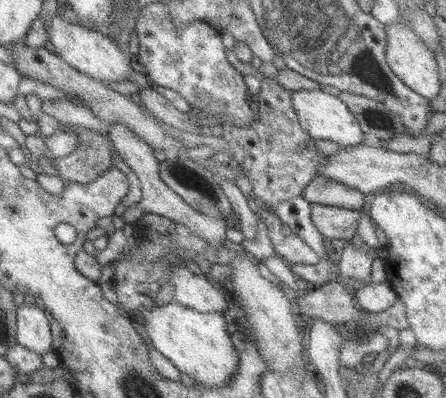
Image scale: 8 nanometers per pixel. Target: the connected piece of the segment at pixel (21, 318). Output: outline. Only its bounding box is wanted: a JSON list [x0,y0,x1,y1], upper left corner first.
[16,304,51,355]

